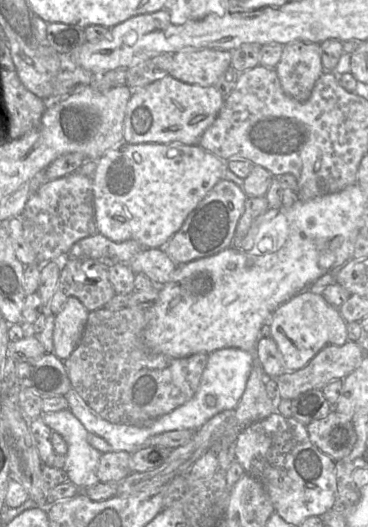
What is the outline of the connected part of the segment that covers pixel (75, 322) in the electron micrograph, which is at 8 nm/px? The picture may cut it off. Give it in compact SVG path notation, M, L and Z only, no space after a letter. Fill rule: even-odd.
M69 297L63 309L56 314L53 331L53 352L61 360L67 359L78 345L88 319L89 311L75 297Z

